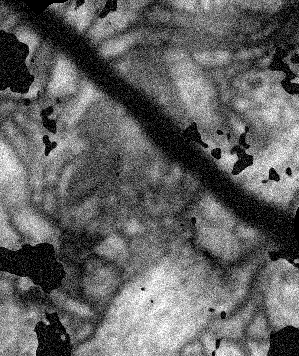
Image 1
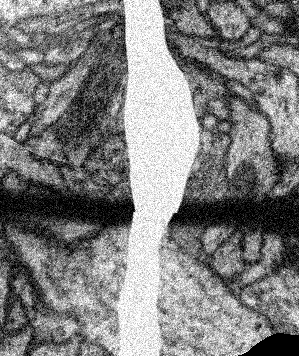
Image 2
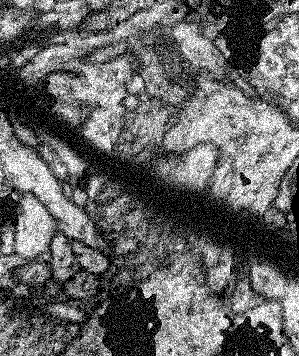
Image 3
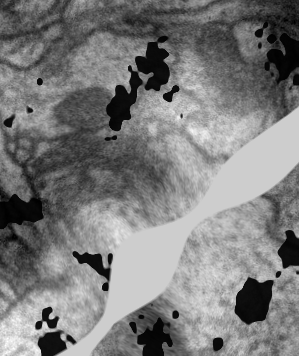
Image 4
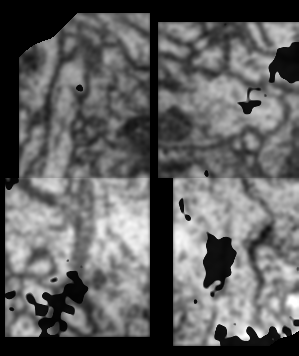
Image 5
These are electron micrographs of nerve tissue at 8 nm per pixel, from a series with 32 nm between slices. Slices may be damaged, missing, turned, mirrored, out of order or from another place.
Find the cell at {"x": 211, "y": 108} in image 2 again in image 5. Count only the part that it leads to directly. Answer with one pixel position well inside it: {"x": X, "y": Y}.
{"x": 252, "y": 142}

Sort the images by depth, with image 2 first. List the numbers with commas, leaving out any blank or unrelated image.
2, 1, 3, 4, 5

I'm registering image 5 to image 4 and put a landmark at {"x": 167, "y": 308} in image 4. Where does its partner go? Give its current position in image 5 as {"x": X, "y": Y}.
{"x": 104, "y": 219}

